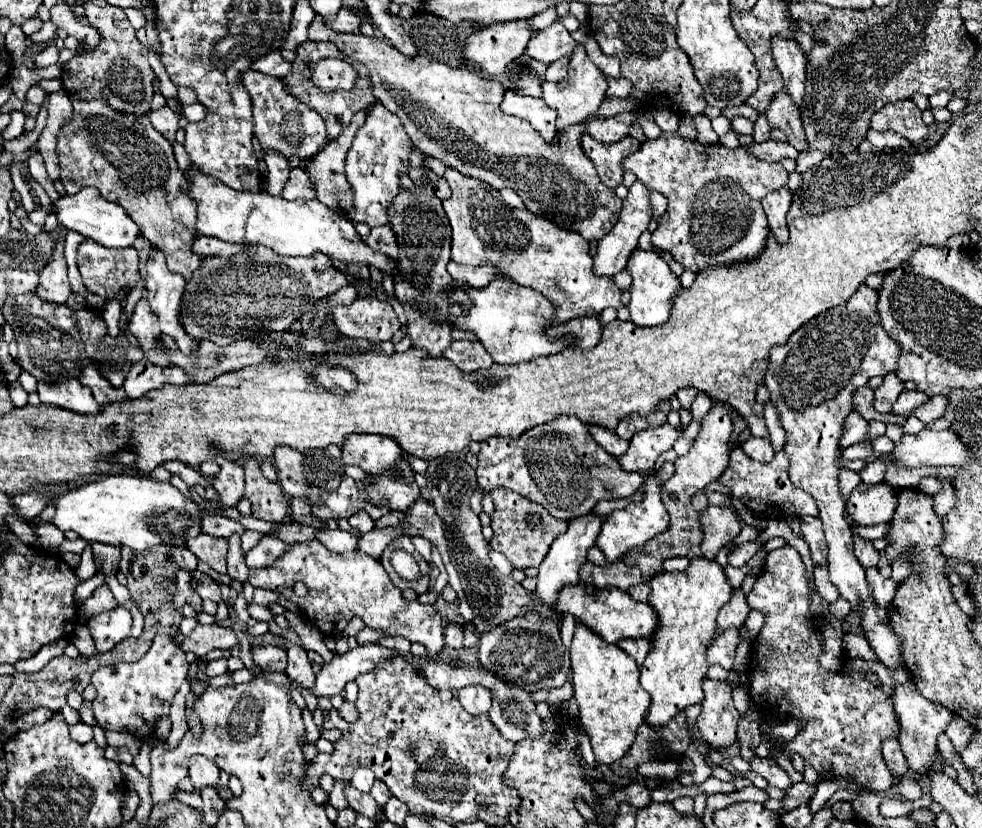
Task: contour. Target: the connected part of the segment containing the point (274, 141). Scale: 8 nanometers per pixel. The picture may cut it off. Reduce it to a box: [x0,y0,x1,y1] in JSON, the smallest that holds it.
[243,70,327,160]

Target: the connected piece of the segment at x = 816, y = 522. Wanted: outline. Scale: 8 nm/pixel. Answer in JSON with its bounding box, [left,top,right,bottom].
[801,516,827,566]

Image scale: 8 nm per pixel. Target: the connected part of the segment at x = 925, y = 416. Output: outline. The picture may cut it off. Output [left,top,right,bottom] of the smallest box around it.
[913,396,949,424]

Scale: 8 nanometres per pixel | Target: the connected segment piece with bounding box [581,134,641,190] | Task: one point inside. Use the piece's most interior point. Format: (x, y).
(607, 157)

